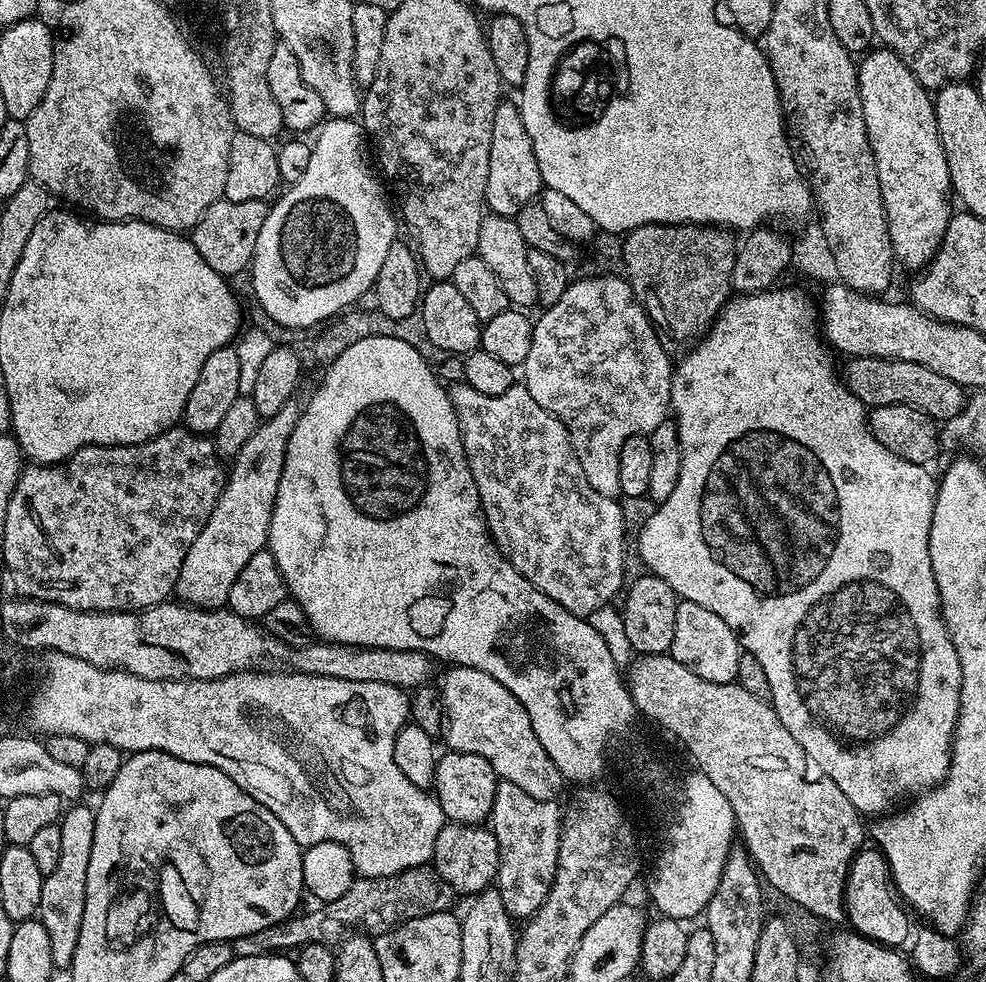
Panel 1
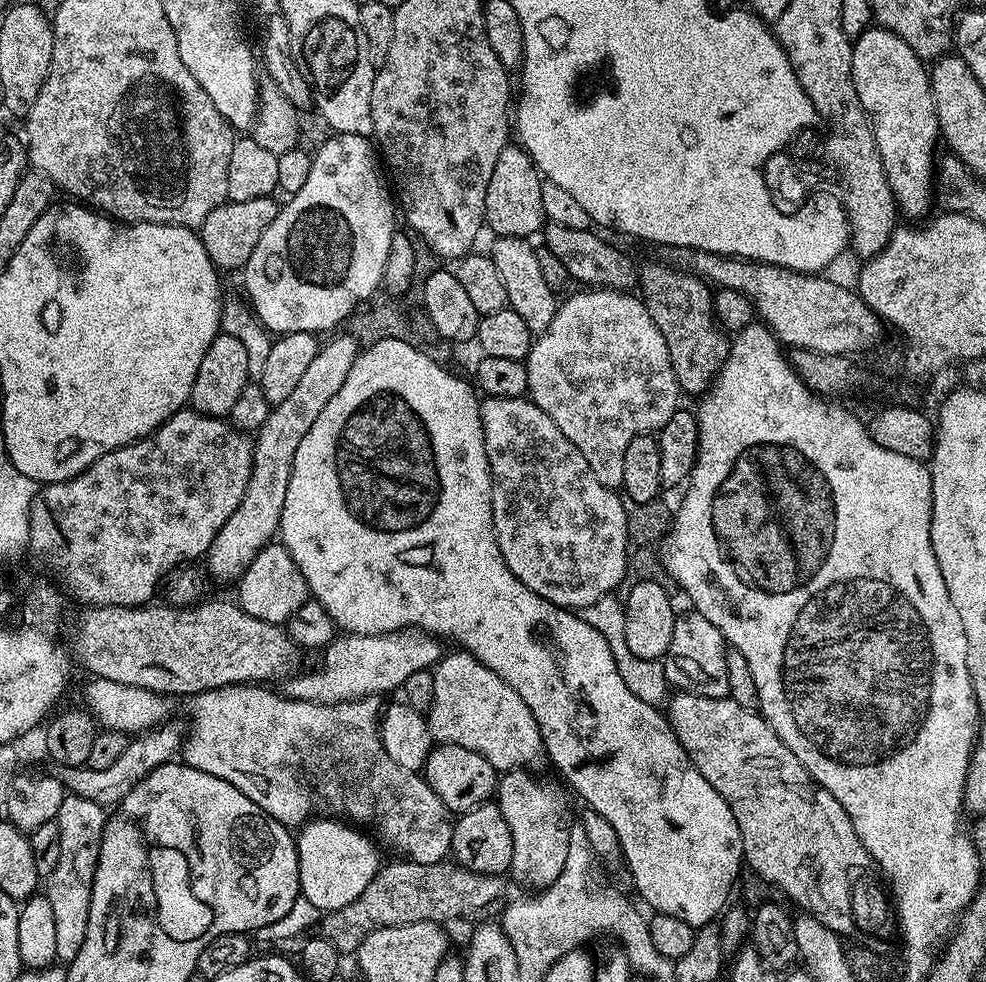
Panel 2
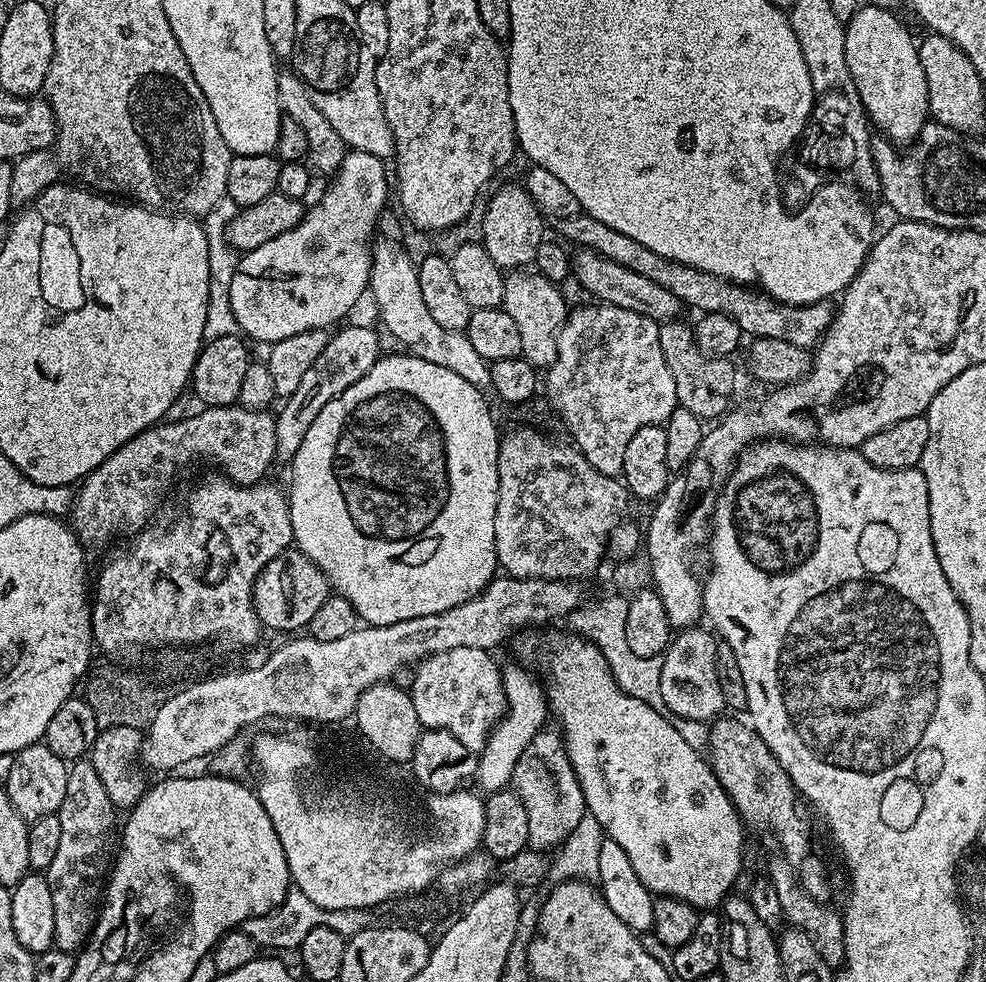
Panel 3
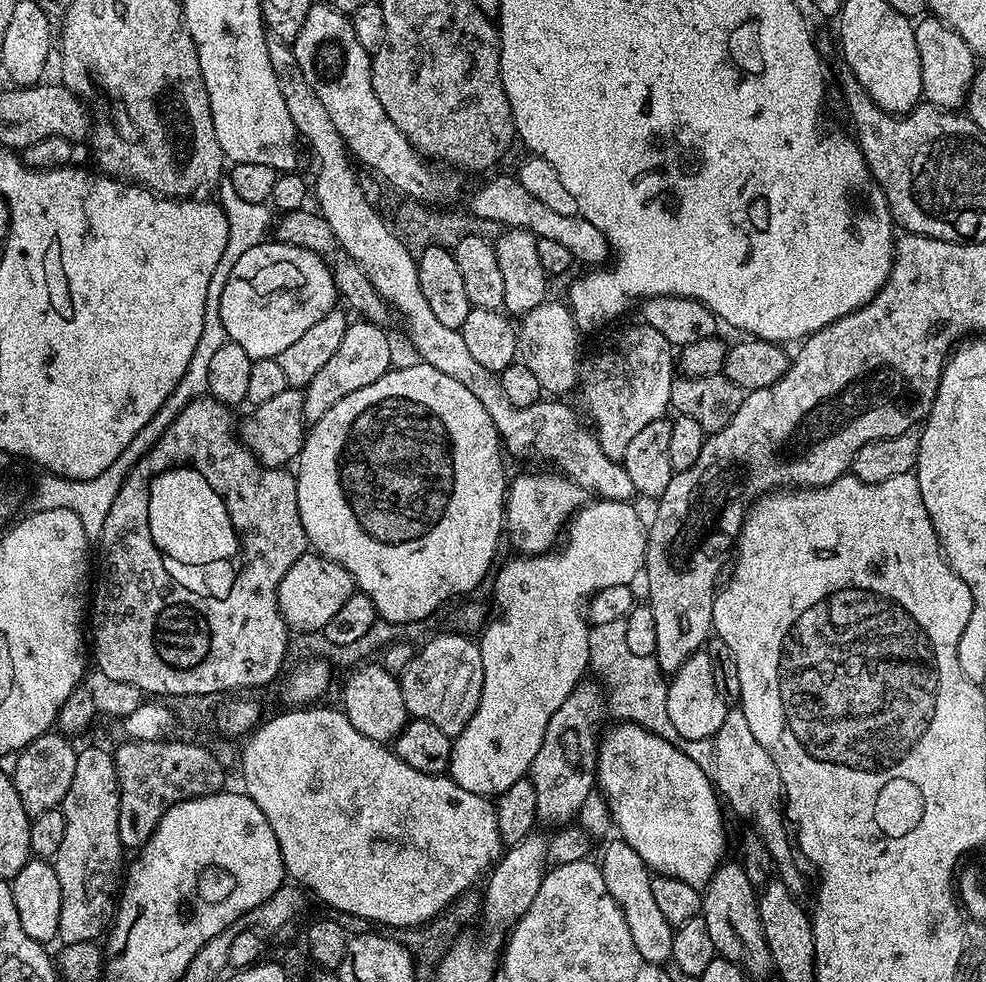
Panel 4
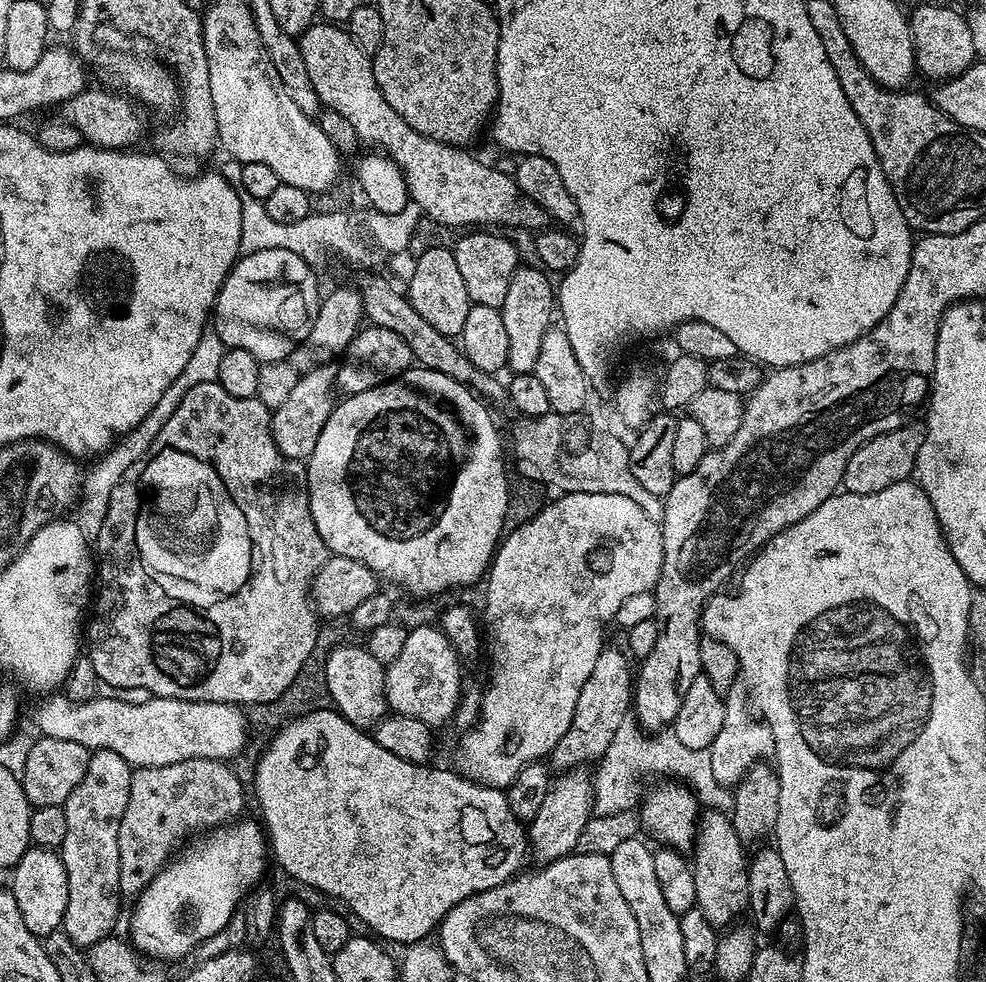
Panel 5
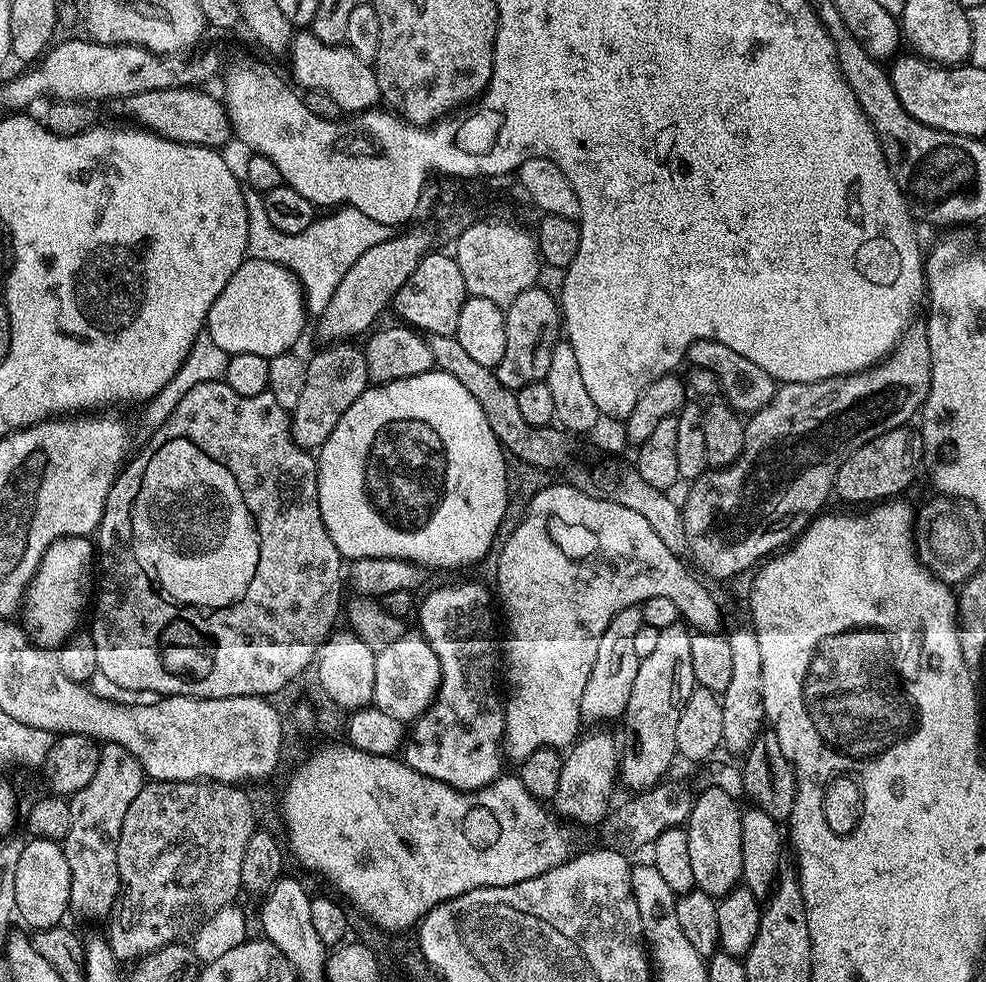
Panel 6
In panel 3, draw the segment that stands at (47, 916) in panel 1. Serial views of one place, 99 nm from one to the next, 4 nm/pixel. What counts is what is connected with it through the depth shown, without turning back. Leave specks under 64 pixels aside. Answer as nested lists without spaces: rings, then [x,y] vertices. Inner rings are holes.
[[[81,758],[69,767],[66,798],[58,813],[62,822],[58,854],[54,862],[50,862],[46,873],[50,895],[54,898],[54,945],[62,951],[79,953],[92,937],[96,920],[100,917],[106,881],[112,870],[114,853],[118,848],[118,820],[116,824],[116,808],[112,805],[112,796],[113,793],[102,782],[102,778],[98,778],[98,770],[94,770],[91,759]]]

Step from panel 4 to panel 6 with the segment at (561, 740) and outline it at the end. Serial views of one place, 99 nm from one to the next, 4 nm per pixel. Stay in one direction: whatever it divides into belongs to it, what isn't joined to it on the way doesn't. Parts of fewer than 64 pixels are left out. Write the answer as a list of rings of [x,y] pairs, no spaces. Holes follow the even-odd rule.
[[[639,607],[627,608],[618,614],[606,626],[606,634],[602,634],[602,639],[598,641],[598,655],[594,657],[594,670],[590,670],[590,678],[586,678],[586,690],[582,690],[582,706],[580,707],[581,717],[588,720],[589,725],[596,726],[599,720],[619,721],[626,710],[626,702],[630,702],[630,689],[634,687],[634,677],[638,674],[640,659],[638,654],[634,654],[634,634],[644,624],[644,614]]]

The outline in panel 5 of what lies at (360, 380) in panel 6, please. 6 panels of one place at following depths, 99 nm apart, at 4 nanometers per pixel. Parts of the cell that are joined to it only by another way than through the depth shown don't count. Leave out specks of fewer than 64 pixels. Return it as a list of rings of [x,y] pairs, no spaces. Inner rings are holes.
[[[331,363],[303,373],[298,386],[294,386],[286,402],[282,402],[282,406],[272,412],[272,437],[278,450],[287,460],[307,461],[308,455],[314,450],[318,434],[322,434],[322,426],[326,426],[333,408],[338,403],[338,396],[334,391],[336,369],[337,365]]]

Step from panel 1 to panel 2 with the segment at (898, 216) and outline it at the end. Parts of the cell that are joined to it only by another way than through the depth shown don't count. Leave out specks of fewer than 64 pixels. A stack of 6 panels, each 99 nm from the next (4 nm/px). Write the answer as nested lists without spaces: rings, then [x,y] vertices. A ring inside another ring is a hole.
[[[873,26],[855,37],[852,81],[864,112],[870,117],[878,154],[888,175],[897,209],[903,215],[905,212],[908,216],[927,217],[928,207],[934,204],[936,140],[938,144],[941,135],[934,110],[932,81],[925,61],[914,54],[898,34]]]

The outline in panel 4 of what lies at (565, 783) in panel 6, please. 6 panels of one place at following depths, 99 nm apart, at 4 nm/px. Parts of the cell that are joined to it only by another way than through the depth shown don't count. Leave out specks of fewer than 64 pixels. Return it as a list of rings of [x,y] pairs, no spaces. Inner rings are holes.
[[[533,834],[522,838],[511,845],[496,861],[487,877],[488,888],[483,889],[483,919],[488,919],[494,927],[511,926],[530,910],[530,902],[538,894],[538,886],[542,886],[544,873],[548,864],[547,848],[549,837]]]

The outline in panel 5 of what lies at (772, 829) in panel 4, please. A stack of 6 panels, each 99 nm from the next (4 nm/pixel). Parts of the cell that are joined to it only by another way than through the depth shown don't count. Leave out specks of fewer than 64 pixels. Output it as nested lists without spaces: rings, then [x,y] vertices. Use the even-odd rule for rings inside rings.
[[[743,682],[733,684],[728,692],[723,695],[723,698],[724,717],[722,718],[722,730],[718,730],[718,738],[714,738],[714,742],[707,751],[710,754],[714,777],[720,784],[735,786],[740,783],[740,779],[755,764],[775,757],[776,743],[774,742],[774,734],[770,734],[768,725],[757,718],[750,707],[747,684]]]

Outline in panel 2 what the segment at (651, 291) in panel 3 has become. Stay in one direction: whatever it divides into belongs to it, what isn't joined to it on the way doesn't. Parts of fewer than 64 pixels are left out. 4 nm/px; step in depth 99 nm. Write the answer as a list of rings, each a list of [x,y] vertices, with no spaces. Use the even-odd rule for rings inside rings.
[[[545,223],[542,229],[543,247],[555,254],[562,266],[566,266],[569,277],[577,280],[577,285],[593,288],[612,288],[616,292],[635,289],[638,284],[638,264],[635,264],[620,248],[615,248],[608,240],[595,236],[592,230],[570,230],[561,224]]]

